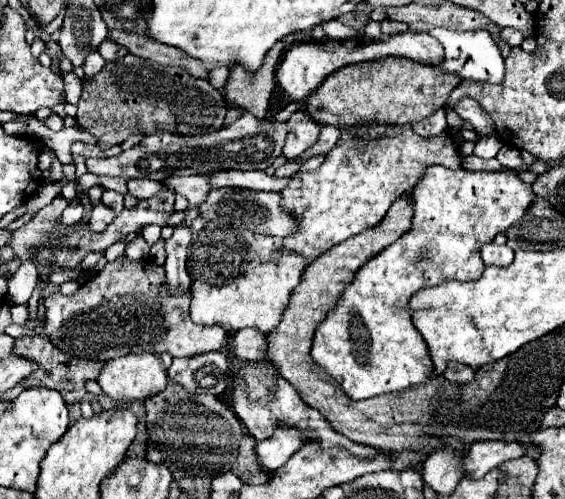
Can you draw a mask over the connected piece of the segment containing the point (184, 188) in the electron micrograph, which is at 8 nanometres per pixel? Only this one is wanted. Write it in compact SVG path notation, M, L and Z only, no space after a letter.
M195 174L195 176L171 176L163 182L167 188L173 188L177 194L183 194L189 200L191 208L199 208L207 194L211 192L209 176Z

